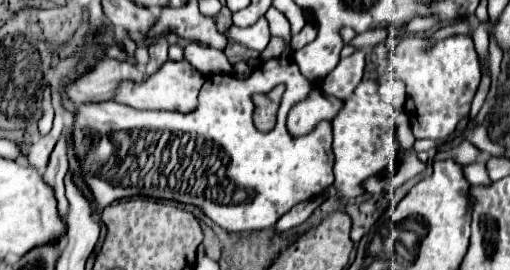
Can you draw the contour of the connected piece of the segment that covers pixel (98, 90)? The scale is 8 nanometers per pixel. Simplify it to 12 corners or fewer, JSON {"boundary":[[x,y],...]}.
{"boundary":[[104,56],[66,82],[74,104],[112,100],[116,84],[146,76],[128,60]]}

